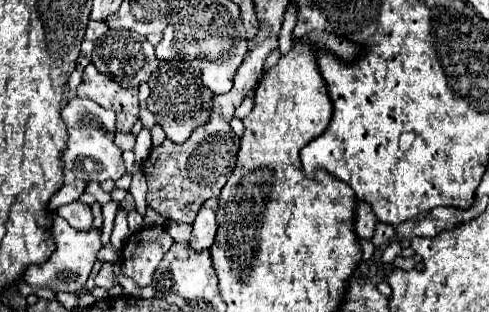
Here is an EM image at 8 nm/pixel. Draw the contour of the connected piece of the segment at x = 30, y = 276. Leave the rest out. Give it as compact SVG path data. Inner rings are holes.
M49 212L51 224L47 226L47 232L53 236L55 240L55 252L47 258L47 262L43 264L35 264L35 266L27 266L23 272L23 280L31 286L31 288L51 288L53 292L81 292L91 268L97 260L97 252L101 250L101 240L99 240L99 230L91 228L87 232L75 230L67 224L67 220L63 220L57 212Z

